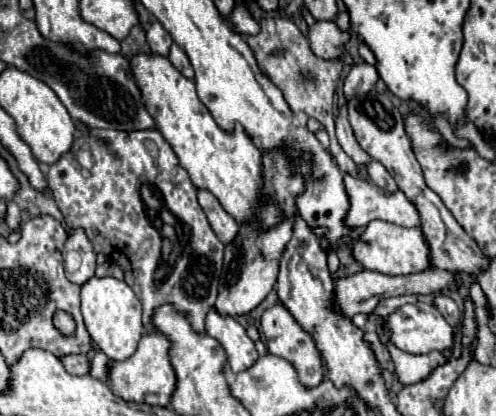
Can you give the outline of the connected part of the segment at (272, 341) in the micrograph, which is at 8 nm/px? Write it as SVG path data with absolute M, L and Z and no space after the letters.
M278 304L278 306L272 306L264 312L264 316L262 316L262 334L266 338L268 352L272 352L276 356L282 356L286 360L292 360L302 384L306 384L306 386L320 384L320 380L324 376L324 368L322 368L322 362L320 362L316 344L312 342L310 334L302 330L302 326L294 320L294 316L284 306Z

